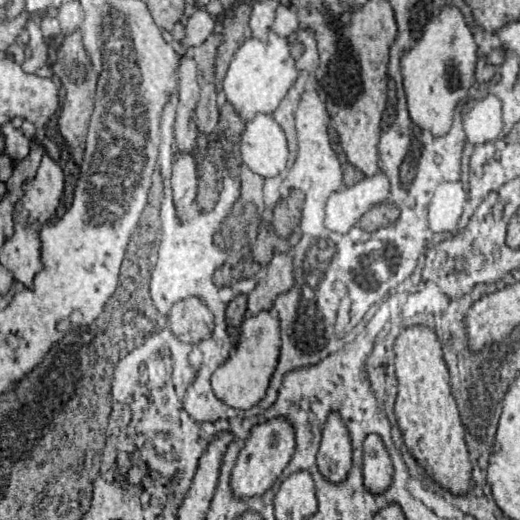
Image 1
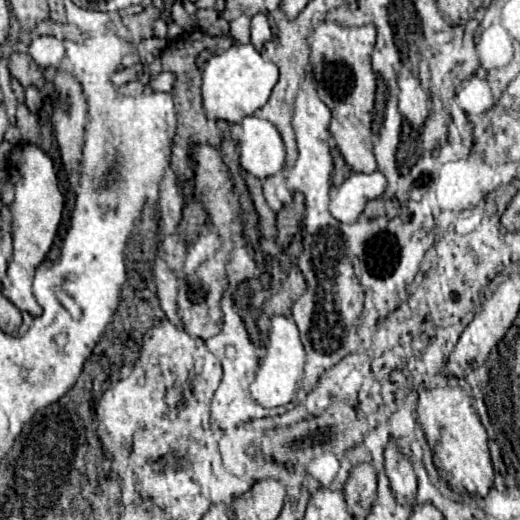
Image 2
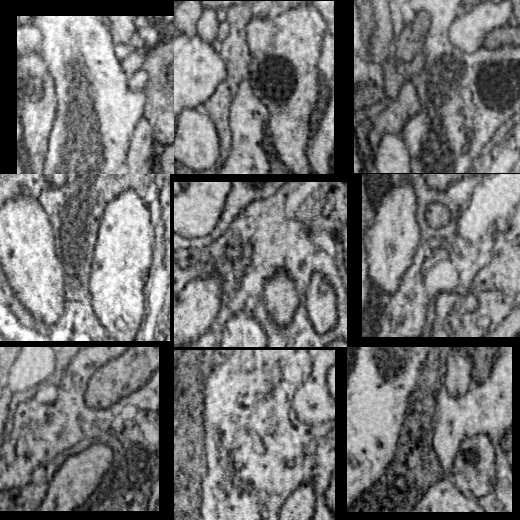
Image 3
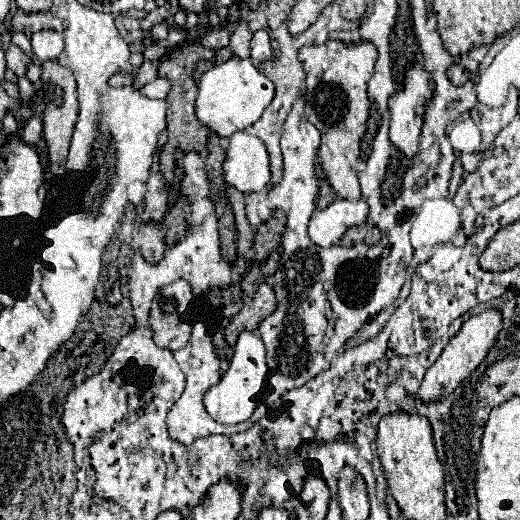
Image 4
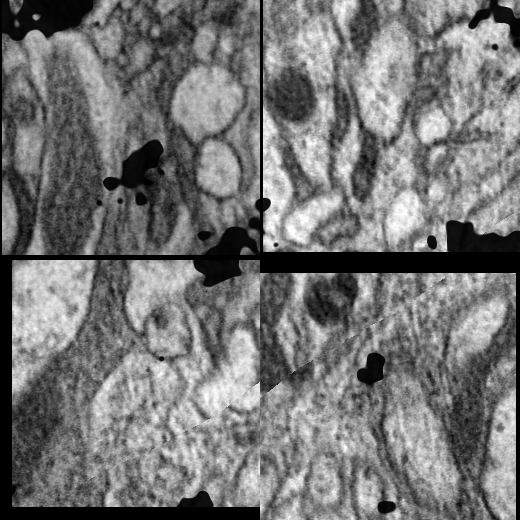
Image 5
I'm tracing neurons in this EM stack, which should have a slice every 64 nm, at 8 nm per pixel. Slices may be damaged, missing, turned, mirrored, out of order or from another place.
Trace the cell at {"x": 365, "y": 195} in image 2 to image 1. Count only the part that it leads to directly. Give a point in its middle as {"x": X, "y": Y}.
{"x": 344, "y": 208}

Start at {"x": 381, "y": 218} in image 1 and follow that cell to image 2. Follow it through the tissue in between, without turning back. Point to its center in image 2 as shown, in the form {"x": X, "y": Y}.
{"x": 381, "y": 208}

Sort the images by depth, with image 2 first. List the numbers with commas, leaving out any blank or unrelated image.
2, 4, 3, 5, 1

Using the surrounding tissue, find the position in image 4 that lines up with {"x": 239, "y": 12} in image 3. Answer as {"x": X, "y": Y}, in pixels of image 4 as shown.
{"x": 289, "y": 32}

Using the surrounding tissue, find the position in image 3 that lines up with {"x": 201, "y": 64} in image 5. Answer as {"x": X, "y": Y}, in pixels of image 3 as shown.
{"x": 184, "y": 34}

